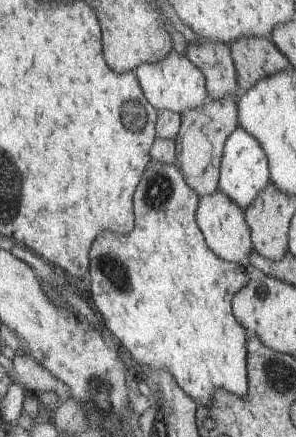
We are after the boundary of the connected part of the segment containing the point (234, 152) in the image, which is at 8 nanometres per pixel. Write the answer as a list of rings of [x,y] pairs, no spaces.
[[[240,127],[228,138],[224,148],[220,170],[220,189],[247,210],[257,195],[269,184],[271,178],[270,162],[261,143],[249,134],[248,130]]]

